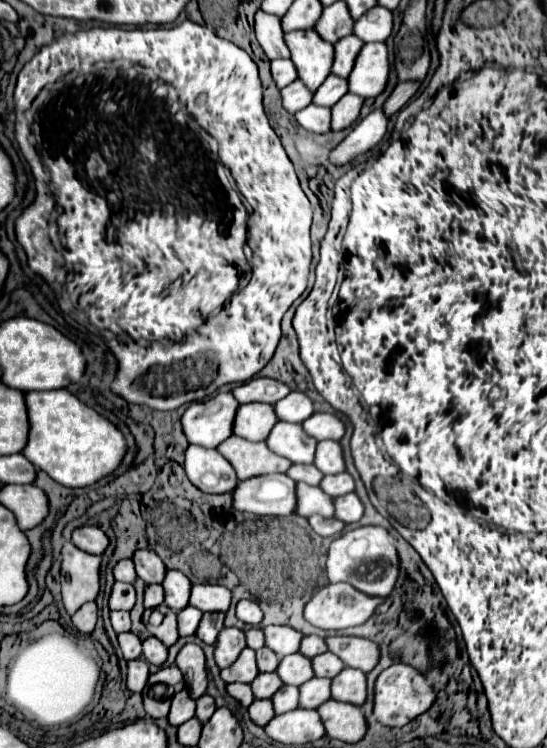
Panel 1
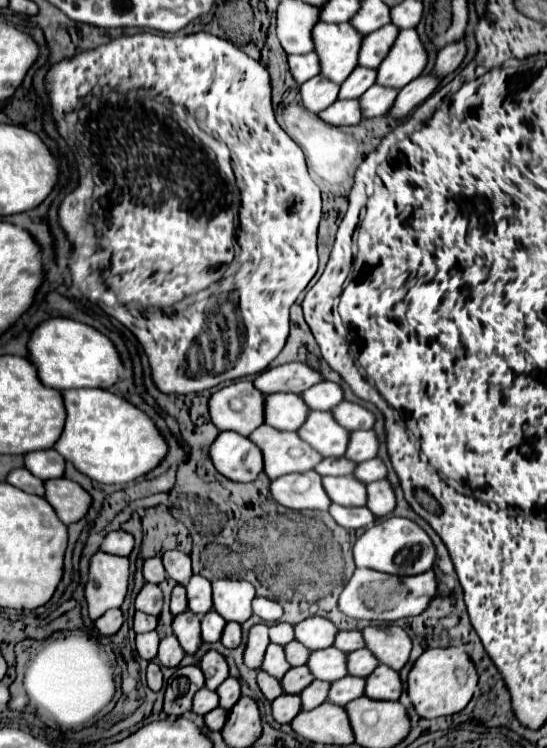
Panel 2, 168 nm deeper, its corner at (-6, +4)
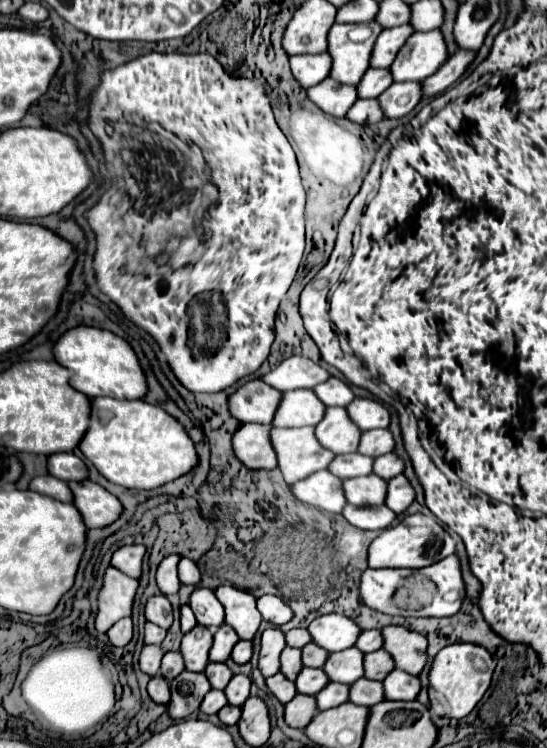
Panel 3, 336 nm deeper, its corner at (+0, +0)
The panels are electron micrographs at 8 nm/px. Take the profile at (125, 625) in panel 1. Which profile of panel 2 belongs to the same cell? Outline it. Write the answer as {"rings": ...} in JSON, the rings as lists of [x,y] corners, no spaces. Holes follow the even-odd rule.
{"rings":[[[144,612],[134,614],[134,632],[136,634],[148,632],[148,630],[154,630],[154,628],[156,628],[156,616],[148,616]]]}

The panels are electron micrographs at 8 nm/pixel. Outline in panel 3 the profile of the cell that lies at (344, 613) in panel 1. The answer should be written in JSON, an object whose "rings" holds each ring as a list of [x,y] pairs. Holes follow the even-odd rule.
{"rings":[[[456,554],[426,566],[422,570],[414,568],[394,568],[394,570],[372,570],[368,568],[362,574],[360,582],[360,596],[362,602],[378,612],[392,614],[392,616],[454,616],[462,608],[462,592],[466,590],[462,578],[460,558]]]}

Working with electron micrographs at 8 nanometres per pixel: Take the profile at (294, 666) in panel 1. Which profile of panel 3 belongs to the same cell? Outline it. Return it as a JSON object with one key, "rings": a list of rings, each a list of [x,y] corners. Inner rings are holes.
{"rings":[[[350,648],[350,650],[342,650],[342,652],[334,652],[330,654],[330,658],[326,660],[326,674],[332,682],[344,682],[344,684],[352,684],[354,680],[360,680],[364,676],[364,668],[362,668],[362,656],[364,652],[358,648]]]}

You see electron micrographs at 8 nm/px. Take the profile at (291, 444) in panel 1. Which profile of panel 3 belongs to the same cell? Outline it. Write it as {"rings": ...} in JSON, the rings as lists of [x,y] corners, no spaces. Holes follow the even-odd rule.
{"rings":[[[328,408],[324,420],[316,426],[316,438],[318,442],[336,452],[336,454],[348,454],[356,452],[360,444],[362,430],[350,420],[346,408]]]}

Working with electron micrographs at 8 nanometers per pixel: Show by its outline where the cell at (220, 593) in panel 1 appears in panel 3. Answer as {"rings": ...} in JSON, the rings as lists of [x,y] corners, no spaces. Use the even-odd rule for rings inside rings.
{"rings":[[[220,586],[214,590],[216,598],[224,604],[226,624],[230,624],[242,640],[254,640],[262,614],[256,608],[256,598],[234,586]]]}

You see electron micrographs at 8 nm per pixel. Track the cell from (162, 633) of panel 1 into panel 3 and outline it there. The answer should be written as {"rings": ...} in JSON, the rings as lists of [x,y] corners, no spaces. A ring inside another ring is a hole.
{"rings":[[[196,626],[192,632],[188,632],[182,638],[182,656],[186,662],[186,670],[190,672],[204,672],[208,660],[208,652],[210,652],[210,644],[214,642],[212,632],[206,626]]]}

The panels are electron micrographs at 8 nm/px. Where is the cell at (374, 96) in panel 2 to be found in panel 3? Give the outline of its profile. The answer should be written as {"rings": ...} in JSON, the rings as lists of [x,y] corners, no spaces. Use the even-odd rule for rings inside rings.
{"rings":[[[394,82],[386,92],[378,96],[386,118],[402,118],[410,114],[422,102],[420,82]]]}

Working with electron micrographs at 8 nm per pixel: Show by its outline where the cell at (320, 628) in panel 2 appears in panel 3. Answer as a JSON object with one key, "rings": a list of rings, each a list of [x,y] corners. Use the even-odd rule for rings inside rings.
{"rings":[[[326,614],[316,618],[310,626],[308,626],[314,642],[322,648],[326,648],[328,652],[340,652],[346,648],[352,648],[358,640],[358,636],[362,634],[362,630],[358,628],[358,624],[354,624],[354,620],[342,616],[342,614]]]}

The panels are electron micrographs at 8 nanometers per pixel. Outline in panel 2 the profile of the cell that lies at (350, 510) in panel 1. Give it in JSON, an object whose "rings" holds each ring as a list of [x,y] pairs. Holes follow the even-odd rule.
{"rings":[[[378,480],[368,484],[368,500],[366,506],[374,512],[374,516],[382,518],[394,510],[394,492],[386,480]]]}

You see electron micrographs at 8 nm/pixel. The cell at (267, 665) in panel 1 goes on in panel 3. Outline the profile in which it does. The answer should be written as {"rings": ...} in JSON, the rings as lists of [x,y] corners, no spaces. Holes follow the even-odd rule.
{"rings":[[[306,644],[302,648],[302,662],[304,666],[310,666],[310,668],[322,668],[328,660],[328,652],[324,652],[324,648],[318,648],[318,644]]]}

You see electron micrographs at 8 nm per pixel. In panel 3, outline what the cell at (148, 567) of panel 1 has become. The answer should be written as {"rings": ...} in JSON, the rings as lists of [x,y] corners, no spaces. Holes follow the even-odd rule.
{"rings":[[[182,558],[180,560],[178,576],[180,576],[182,584],[190,584],[190,586],[198,586],[200,584],[200,568],[190,558]]]}

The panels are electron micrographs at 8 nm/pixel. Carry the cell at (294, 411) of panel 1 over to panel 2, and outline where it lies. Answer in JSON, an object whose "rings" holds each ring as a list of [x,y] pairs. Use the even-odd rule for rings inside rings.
{"rings":[[[318,382],[316,386],[304,390],[300,398],[308,404],[308,410],[332,410],[342,402],[342,388],[334,382]]]}

